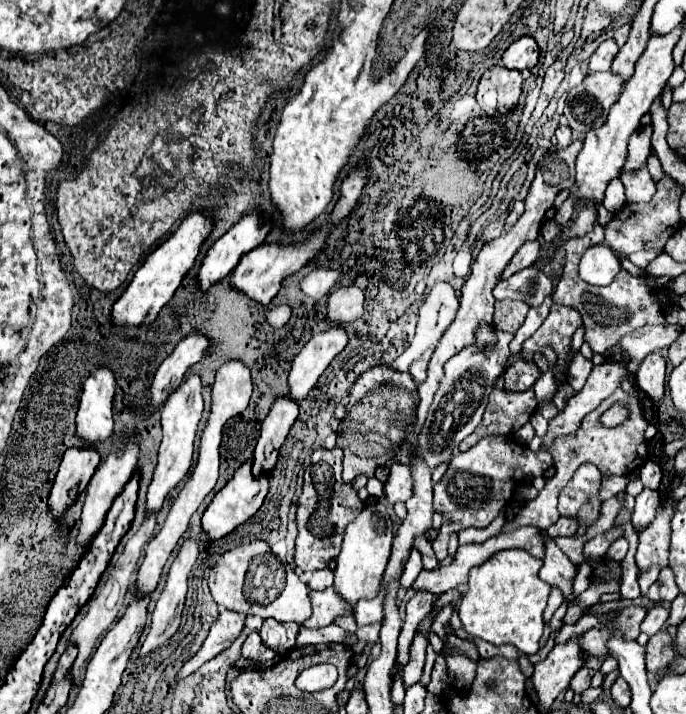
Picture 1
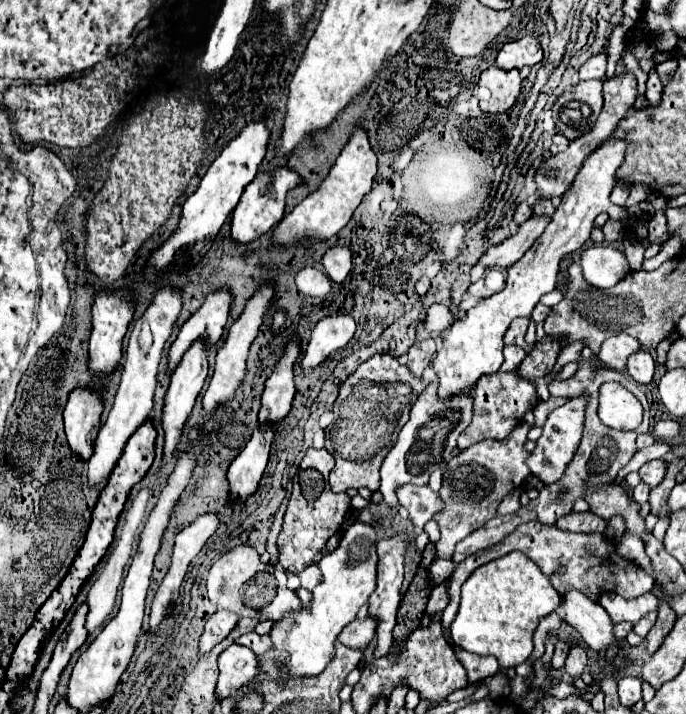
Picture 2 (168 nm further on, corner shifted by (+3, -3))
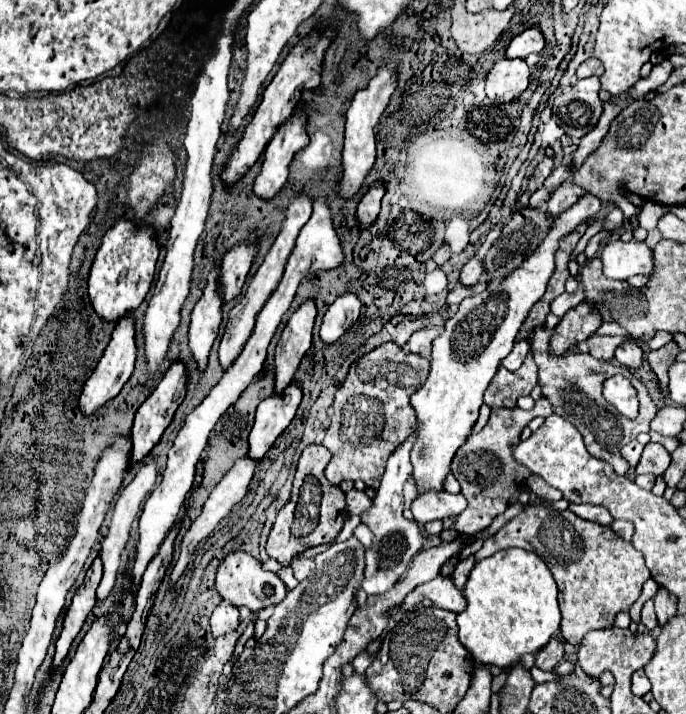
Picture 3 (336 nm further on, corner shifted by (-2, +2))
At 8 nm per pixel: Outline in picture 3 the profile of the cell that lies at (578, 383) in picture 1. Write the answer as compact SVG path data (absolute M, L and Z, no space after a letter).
M541 398L535 402L533 410L505 410L505 408L493 408L487 426L479 432L473 434L455 454L451 462L451 472L461 484L461 494L467 498L467 508L455 516L453 520L453 530L459 534L475 534L483 528L487 528L495 516L503 514L509 506L509 498L515 492L515 488L531 474L521 462L513 458L513 450L519 444L519 436L523 428L537 416L549 416L553 414L553 406L547 398Z

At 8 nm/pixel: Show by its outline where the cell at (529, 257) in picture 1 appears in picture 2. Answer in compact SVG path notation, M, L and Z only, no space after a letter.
M486 269L484 275L468 287L468 291L474 297L488 297L502 291L504 283L506 283L506 269Z

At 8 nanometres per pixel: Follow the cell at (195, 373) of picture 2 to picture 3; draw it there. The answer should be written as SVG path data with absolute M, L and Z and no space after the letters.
M215 268L209 274L209 280L207 280L201 300L195 304L195 308L191 312L189 348L191 348L191 354L197 364L199 374L203 374L207 368L209 352L211 352L211 346L219 332L221 306L223 306L223 302L217 294L217 268Z

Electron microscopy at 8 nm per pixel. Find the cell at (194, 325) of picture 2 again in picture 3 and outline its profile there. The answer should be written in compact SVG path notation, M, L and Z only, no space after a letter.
M253 240L235 246L233 250L229 250L223 258L221 258L221 266L219 266L219 294L223 298L223 302L231 302L235 300L235 296L241 294L241 288L245 284L247 272L251 268L253 256L255 256L255 244Z

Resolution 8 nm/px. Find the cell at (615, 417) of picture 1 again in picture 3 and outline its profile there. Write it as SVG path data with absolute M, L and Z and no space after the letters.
M611 376L603 384L603 398L621 410L625 418L635 418L639 412L639 398L633 384L623 376Z

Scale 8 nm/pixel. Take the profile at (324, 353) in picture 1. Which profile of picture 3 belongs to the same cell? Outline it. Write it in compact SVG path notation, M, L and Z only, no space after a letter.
M355 294L339 296L323 316L323 324L319 330L321 340L325 344L337 342L353 326L353 322L357 322L359 308L361 308L361 302Z

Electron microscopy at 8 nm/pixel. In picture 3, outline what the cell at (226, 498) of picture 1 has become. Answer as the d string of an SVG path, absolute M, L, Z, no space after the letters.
M293 382L285 390L285 394L281 394L281 398L273 394L257 406L255 424L249 434L247 458L259 462L269 452L275 438L291 424L299 402L301 402L301 388L297 382Z

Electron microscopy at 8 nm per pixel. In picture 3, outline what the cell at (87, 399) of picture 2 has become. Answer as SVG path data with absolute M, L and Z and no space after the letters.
M125 318L125 322L117 324L113 330L113 338L103 354L103 358L99 360L95 372L87 378L87 382L83 384L81 396L77 400L81 414L85 416L93 416L101 406L105 406L111 398L115 398L123 384L129 380L131 372L133 372L133 364L135 364L135 328L133 328L133 318Z

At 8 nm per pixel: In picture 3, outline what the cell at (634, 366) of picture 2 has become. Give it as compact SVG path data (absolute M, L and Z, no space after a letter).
M629 340L629 342L621 344L621 348L617 348L615 360L627 368L641 368L641 364L645 360L645 352L641 350L641 346L635 340Z

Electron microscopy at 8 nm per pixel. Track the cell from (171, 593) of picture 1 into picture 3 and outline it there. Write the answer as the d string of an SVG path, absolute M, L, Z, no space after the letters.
M241 458L241 460L237 460L235 466L223 476L223 480L221 480L221 482L217 484L217 488L211 492L211 496L207 498L207 502L205 502L201 514L191 522L187 534L183 536L183 542L181 542L181 556L179 556L179 560L177 560L177 564L175 564L173 572L171 572L169 588L173 588L175 582L181 578L181 574L185 572L185 568L187 568L187 564L189 564L189 560L191 560L191 554L193 554L195 546L197 546L205 536L209 536L209 534L215 530L215 526L217 526L217 524L231 512L231 508L233 508L235 504L239 504L239 502L245 498L247 488L249 488L249 482L251 482L253 472L255 472L255 466L257 466L257 462L249 462L249 458Z

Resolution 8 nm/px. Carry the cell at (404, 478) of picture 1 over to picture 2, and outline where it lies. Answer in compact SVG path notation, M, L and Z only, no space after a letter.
M404 485L396 491L398 501L402 507L408 509L412 525L422 531L424 525L440 511L444 509L444 501L440 499L438 493L434 493L428 485L418 487L418 485Z

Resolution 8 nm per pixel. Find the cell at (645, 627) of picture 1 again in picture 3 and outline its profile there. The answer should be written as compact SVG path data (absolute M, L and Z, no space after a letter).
M647 600L645 606L643 606L643 616L641 616L641 624L651 632L655 630L659 624L657 624L657 616L655 616L655 608L653 608L653 600Z

